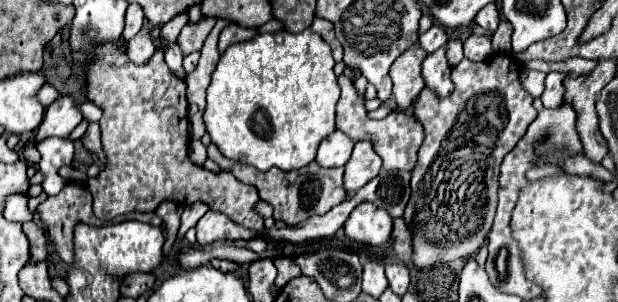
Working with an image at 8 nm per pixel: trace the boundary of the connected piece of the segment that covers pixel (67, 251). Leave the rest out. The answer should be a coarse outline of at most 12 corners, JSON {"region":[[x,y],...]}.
{"region":[[67,182],[37,206],[49,240],[73,262],[73,224],[101,226],[85,184]]}

